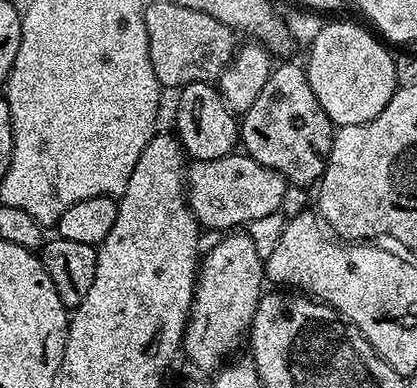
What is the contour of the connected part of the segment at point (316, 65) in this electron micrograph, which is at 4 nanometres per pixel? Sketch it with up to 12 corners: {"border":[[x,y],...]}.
{"border":[[352,22],[312,38],[310,88],[333,127],[396,95],[393,51]]}

